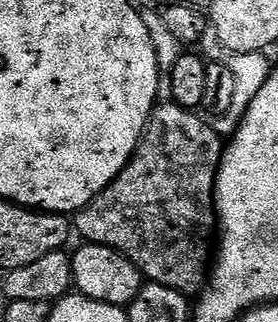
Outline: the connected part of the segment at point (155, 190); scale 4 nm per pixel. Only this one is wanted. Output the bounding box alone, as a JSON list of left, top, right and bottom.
[76,100,224,292]

